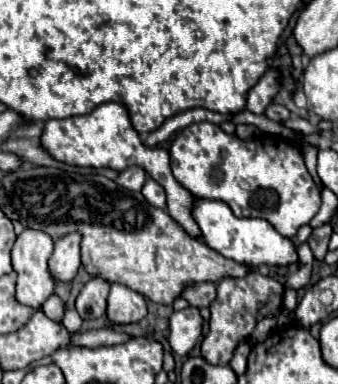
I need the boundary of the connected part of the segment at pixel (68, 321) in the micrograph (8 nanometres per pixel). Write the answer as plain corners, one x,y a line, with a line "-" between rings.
65,310
65,318
63,318
63,326
69,330
69,332
79,332
83,320
81,316
77,314
77,310

